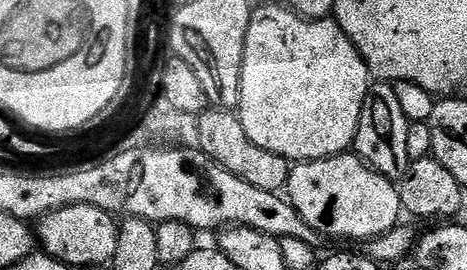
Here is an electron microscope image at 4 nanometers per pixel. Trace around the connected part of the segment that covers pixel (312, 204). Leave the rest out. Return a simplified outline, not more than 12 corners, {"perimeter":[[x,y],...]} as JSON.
{"perimeter":[[355,155],[297,164],[286,200],[314,232],[367,243],[397,190]]}

